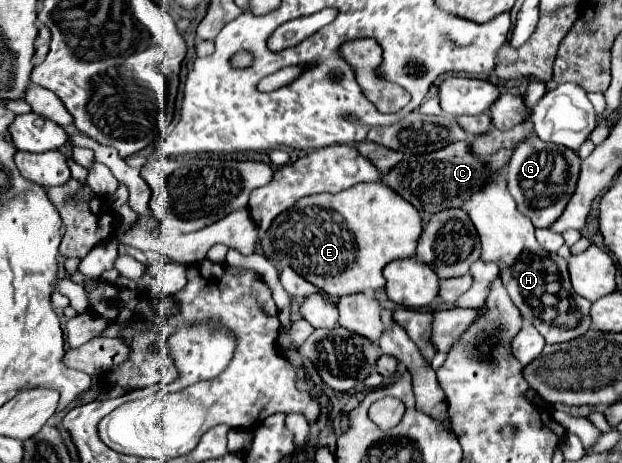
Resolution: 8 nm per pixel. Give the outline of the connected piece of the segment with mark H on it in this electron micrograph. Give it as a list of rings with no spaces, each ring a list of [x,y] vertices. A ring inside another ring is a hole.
[[[500,150],[496,156],[488,158],[490,170],[494,170],[494,182],[472,194],[470,200],[462,206],[472,218],[480,240],[482,240],[482,260],[494,262],[500,268],[500,280],[508,290],[508,296],[522,312],[526,320],[534,324],[534,328],[544,336],[546,344],[568,342],[582,336],[590,328],[590,302],[578,294],[574,294],[570,286],[570,276],[566,268],[566,260],[558,254],[550,254],[542,250],[534,236],[532,222],[516,210],[516,202],[510,196],[504,180],[504,164],[510,152]]]

